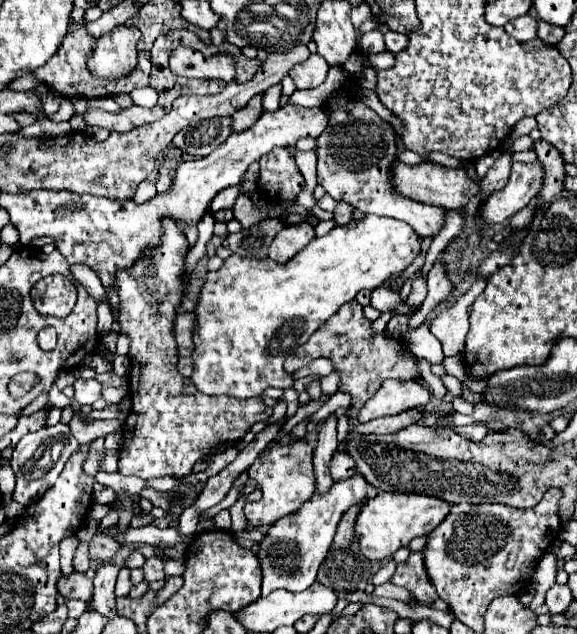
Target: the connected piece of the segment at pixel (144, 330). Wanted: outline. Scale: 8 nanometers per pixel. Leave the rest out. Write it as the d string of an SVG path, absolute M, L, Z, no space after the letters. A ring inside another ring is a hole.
M168 221L168 225L164 225L164 241L160 245L160 249L156 249L156 253L152 253L152 257L146 257L144 261L138 261L130 271L124 271L124 273L118 273L116 277L116 285L120 285L118 289L118 297L120 297L120 327L122 327L122 333L128 333L130 339L132 339L132 345L130 345L130 361L132 361L132 369L130 369L130 397L132 397L132 411L122 427L122 433L124 433L124 443L122 443L122 449L120 449L120 461L118 461L118 471L122 475L136 475L144 481L148 479L156 479L156 477L186 477L192 473L192 467L196 461L204 459L204 457L212 457L216 453L222 453L226 451L228 447L236 445L250 429L252 423L256 421L268 421L270 415L272 415L272 409L268 409L260 397L252 397L248 401L242 401L242 399L236 399L236 397L210 397L210 395L204 395L200 391L196 391L194 387L188 387L188 379L182 377L178 371L176 371L176 363L178 363L178 357L176 357L176 345L172 341L172 317L176 317L176 307L180 305L182 301L182 293L184 293L184 281L182 281L182 273L184 273L184 257L188 253L188 241L186 241L186 235L180 233L176 229L176 225L172 225L172 221Z

